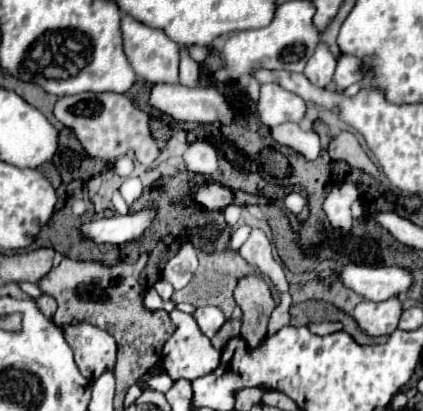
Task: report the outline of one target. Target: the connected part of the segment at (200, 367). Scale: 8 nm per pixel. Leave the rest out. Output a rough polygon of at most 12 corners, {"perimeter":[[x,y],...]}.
{"perimeter":[[173,310],[175,334],[163,368],[195,380],[217,368],[221,352],[191,314]]}

